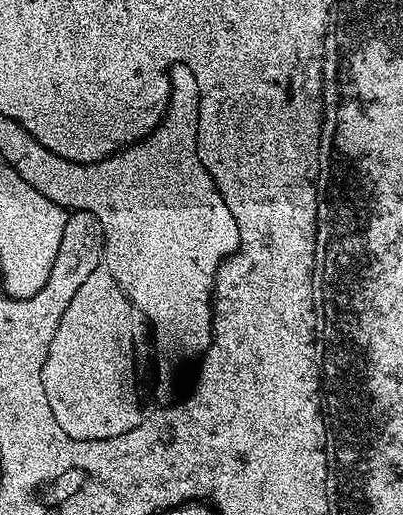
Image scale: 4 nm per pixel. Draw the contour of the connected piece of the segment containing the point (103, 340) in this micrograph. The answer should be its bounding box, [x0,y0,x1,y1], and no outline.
[45,270,136,443]

